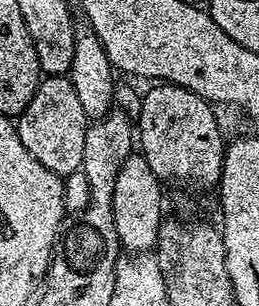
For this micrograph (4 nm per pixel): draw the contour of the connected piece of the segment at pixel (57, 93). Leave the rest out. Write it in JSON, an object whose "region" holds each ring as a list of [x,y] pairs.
{"region":[[[43,76],[36,87],[36,95],[32,95],[28,107],[18,114],[16,124],[20,143],[24,143],[28,155],[32,155],[36,163],[44,163],[48,171],[63,179],[81,170],[88,118],[69,76]]]}

